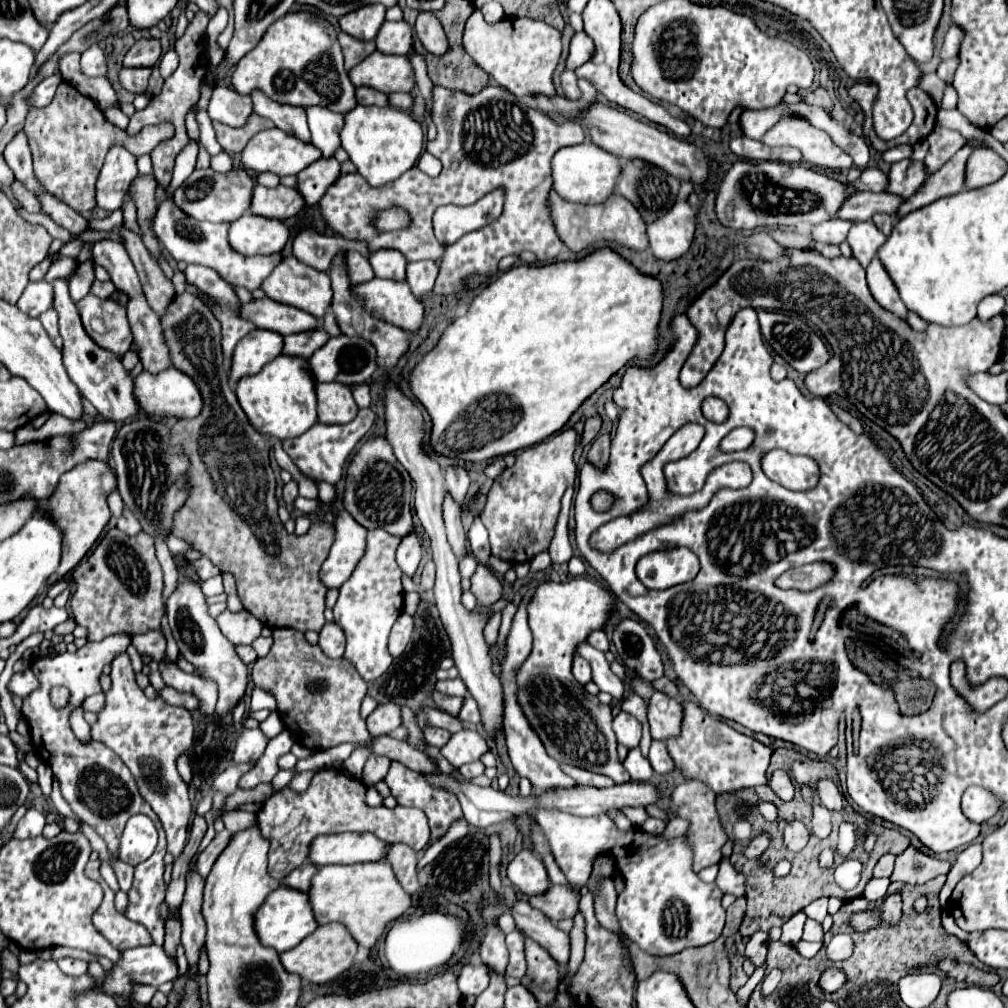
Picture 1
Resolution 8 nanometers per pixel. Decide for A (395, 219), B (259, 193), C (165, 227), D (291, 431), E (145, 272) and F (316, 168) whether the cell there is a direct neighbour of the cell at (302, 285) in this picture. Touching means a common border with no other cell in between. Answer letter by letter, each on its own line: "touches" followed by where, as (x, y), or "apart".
A: apart
B: apart
C: touches (271, 271)
D: apart
E: apart
F: apart

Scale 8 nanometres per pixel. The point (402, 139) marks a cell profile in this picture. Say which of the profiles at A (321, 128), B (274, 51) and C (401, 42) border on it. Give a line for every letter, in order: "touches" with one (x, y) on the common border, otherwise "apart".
A: touches (340, 131)
B: touches (351, 109)
C: apart

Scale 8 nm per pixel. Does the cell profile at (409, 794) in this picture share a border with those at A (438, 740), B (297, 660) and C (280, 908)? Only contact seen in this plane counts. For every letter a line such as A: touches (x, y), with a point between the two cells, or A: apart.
A: apart
B: touches (408, 766)
C: apart

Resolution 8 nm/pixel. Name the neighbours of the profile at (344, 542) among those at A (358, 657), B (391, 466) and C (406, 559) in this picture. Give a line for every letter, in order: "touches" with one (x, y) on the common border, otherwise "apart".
A: touches (360, 558)
B: touches (355, 519)
C: apart

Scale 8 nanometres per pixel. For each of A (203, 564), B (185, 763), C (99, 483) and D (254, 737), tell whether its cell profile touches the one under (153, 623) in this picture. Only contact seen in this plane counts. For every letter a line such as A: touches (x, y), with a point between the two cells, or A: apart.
A: apart
B: apart
C: touches (77, 565)
D: apart

